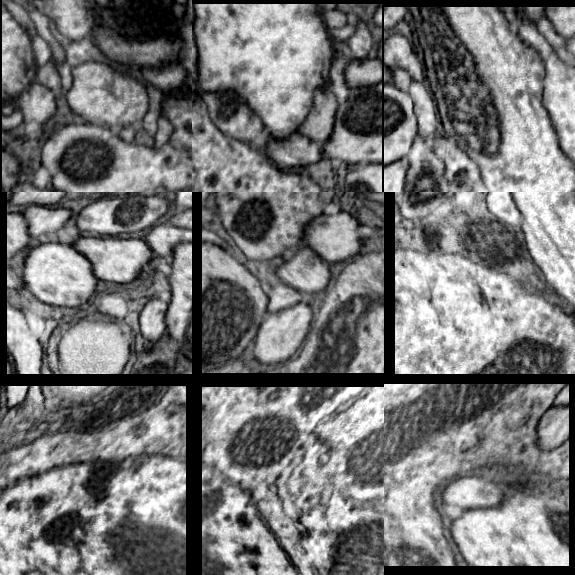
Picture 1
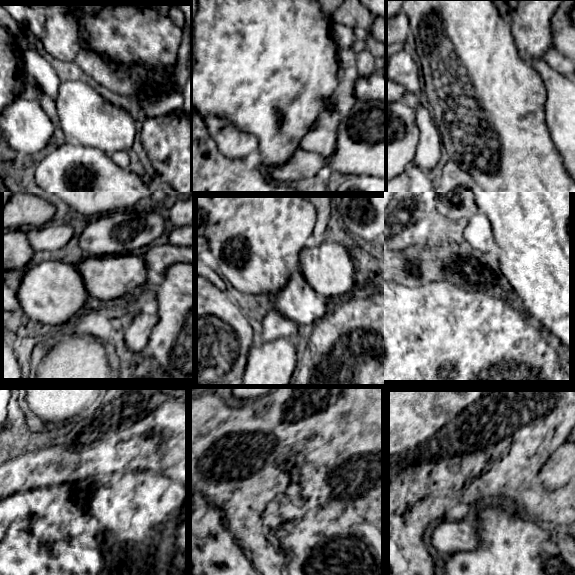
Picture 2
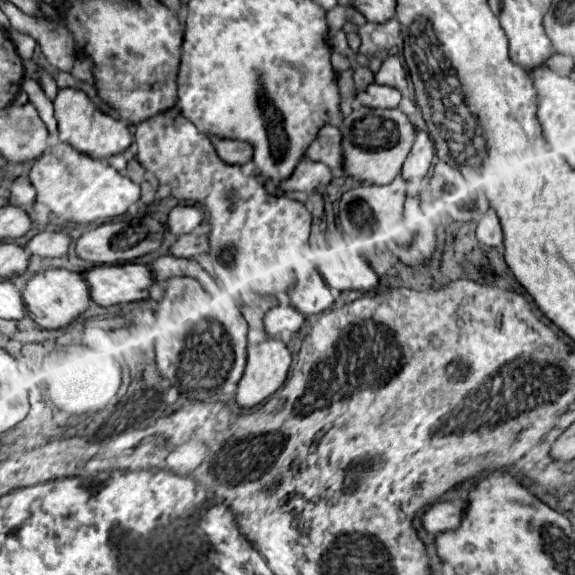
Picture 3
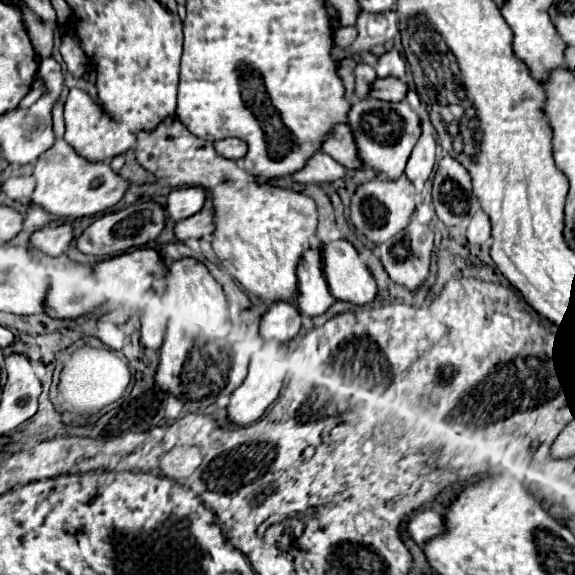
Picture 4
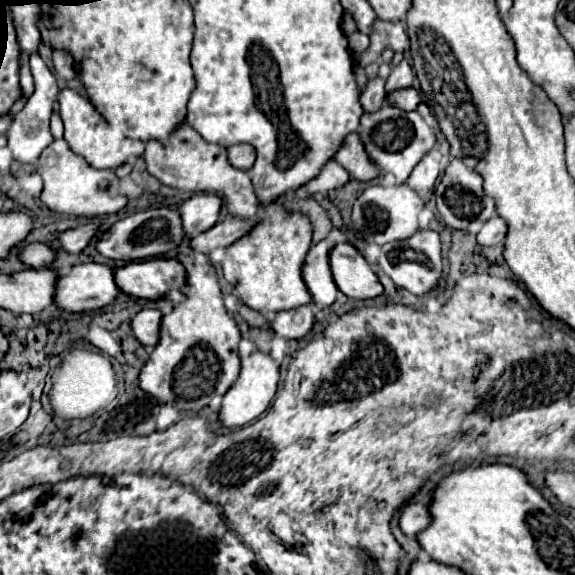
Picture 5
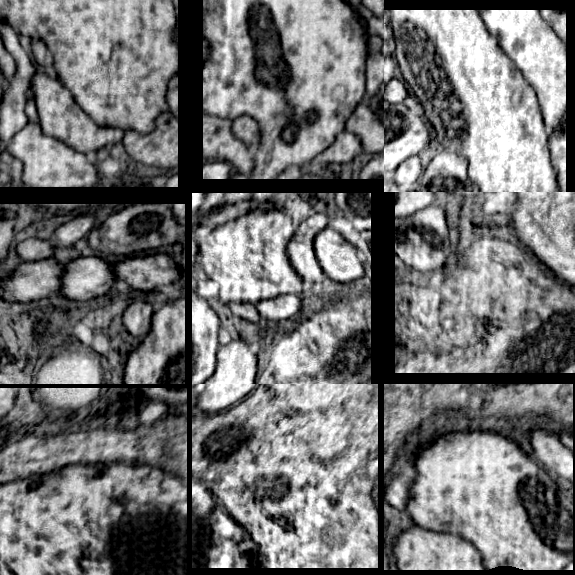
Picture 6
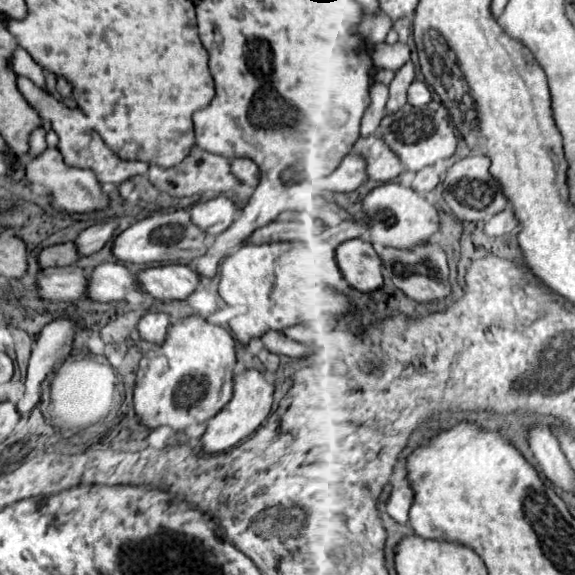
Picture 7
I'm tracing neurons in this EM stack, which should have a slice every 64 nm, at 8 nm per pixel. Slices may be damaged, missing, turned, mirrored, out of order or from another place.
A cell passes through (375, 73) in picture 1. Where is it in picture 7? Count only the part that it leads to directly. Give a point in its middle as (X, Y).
(420, 95)

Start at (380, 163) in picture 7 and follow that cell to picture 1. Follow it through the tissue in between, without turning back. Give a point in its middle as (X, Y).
(318, 125)

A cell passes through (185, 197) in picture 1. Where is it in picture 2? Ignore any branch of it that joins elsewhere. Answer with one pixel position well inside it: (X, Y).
(183, 213)

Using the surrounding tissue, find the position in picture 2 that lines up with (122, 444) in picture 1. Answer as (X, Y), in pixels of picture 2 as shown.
(106, 462)

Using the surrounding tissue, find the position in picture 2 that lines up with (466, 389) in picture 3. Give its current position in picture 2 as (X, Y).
(467, 402)

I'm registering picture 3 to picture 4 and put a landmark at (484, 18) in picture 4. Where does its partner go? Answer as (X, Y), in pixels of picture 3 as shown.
(483, 28)

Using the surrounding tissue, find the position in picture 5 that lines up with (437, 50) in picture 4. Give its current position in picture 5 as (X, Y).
(443, 58)

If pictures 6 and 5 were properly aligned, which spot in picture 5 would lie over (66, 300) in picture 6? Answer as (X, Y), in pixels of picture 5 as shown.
(79, 303)

